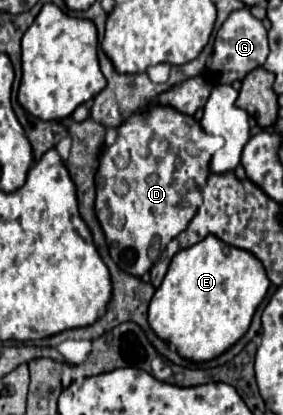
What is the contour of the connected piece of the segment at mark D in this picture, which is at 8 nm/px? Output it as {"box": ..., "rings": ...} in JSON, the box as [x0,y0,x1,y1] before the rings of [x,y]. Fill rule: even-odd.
{"box":[96,107,224,277],"rings":[[[170,107],[142,109],[118,127],[116,141],[106,145],[100,153],[100,167],[96,173],[96,215],[104,229],[110,255],[122,271],[134,277],[146,275],[170,239],[188,227],[200,205],[202,185],[210,175],[210,157],[220,145],[224,145],[222,137],[204,133],[194,117],[186,117]]]}

